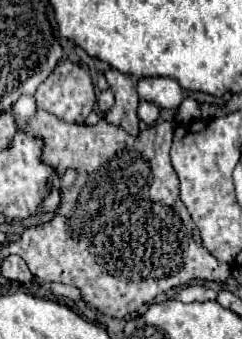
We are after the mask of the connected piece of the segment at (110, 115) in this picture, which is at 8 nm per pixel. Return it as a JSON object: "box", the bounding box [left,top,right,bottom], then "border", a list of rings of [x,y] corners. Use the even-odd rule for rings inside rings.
{"box":[105,68,139,136],"border":[[[115,68],[105,72],[105,78],[115,92],[115,106],[105,114],[109,124],[121,126],[131,136],[139,134],[139,118],[137,118],[137,104],[139,96],[135,90],[135,80],[129,74],[123,74]]]}

